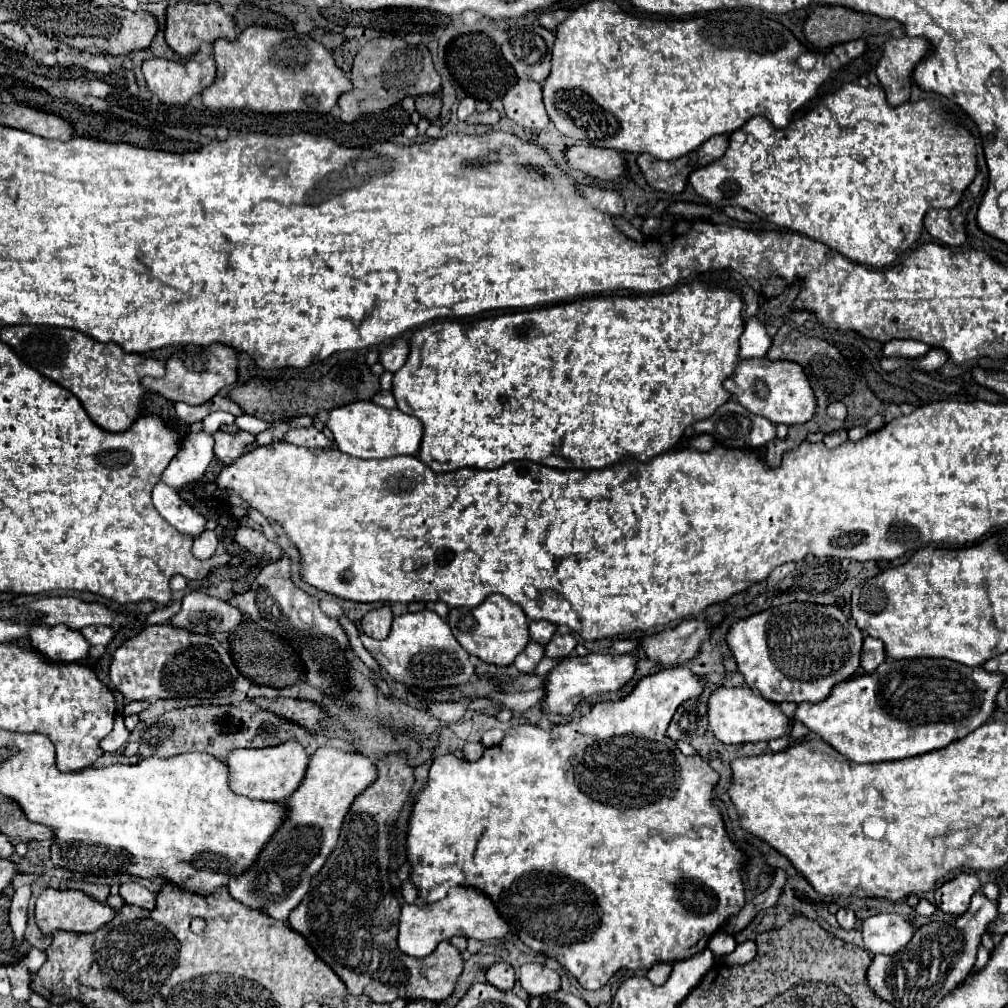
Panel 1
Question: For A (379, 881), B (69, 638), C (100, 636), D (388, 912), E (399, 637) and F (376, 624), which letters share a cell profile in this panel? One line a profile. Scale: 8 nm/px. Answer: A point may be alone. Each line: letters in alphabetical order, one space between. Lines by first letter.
A D
B
C
E
F

